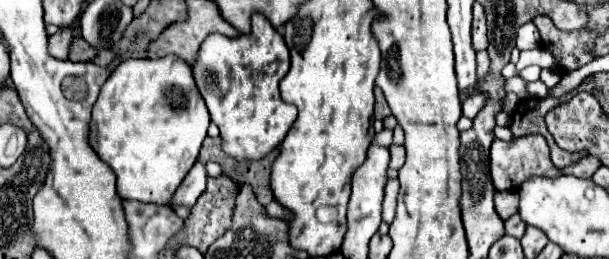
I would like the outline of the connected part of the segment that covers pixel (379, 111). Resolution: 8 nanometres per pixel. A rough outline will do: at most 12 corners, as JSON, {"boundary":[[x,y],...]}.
{"boundary":[[378,88],[376,96],[374,118],[384,120],[390,116],[390,108]]}

